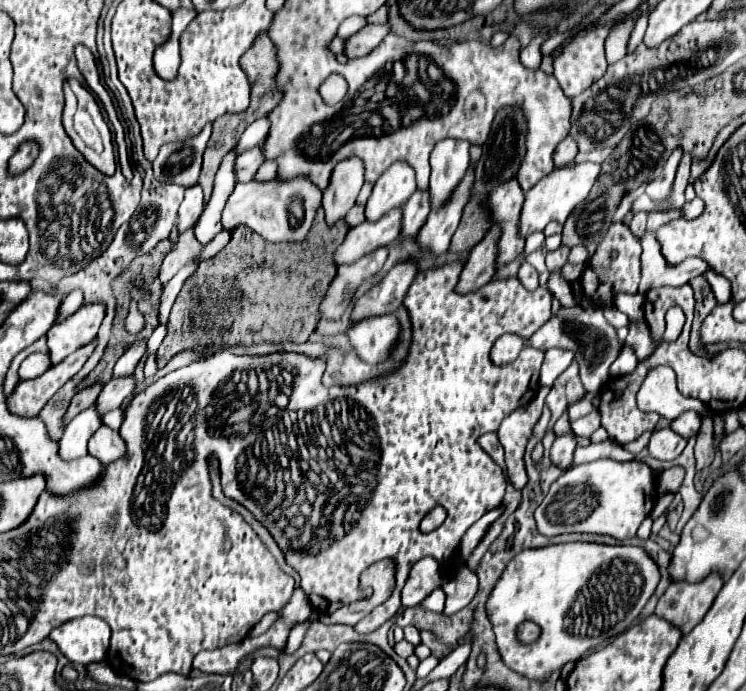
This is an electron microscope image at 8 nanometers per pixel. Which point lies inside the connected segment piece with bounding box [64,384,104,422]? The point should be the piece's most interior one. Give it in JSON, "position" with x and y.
{"position":[87,397]}

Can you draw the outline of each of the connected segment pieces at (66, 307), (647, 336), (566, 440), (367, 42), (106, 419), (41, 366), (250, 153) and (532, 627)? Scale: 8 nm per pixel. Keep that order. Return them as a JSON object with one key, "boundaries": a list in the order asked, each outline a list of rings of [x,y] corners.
{"boundaries":[[[[80,290],[70,292],[70,294],[64,298],[62,306],[60,306],[60,316],[58,316],[58,320],[66,318],[66,316],[70,316],[74,310],[78,310],[82,302],[84,302],[84,296],[82,296],[82,292],[80,292]]],[[[638,320],[636,324],[628,324],[630,328],[630,334],[626,338],[626,346],[630,346],[638,358],[638,362],[644,362],[648,360],[648,356],[652,356],[652,350],[656,348],[656,340],[652,338],[650,330],[648,330],[648,324],[646,320]]],[[[562,434],[556,436],[552,450],[550,450],[550,460],[554,466],[568,470],[572,468],[572,458],[574,458],[574,450],[576,450],[576,438],[572,434]]],[[[368,24],[356,36],[346,40],[346,56],[348,58],[360,58],[360,56],[370,54],[388,34],[390,34],[390,24],[382,24],[382,26]]],[[[117,408],[105,414],[102,418],[102,422],[113,430],[119,431],[123,422],[123,417],[123,410],[121,408]]],[[[34,353],[28,356],[20,366],[20,380],[32,380],[32,378],[42,376],[51,366],[49,354],[47,354],[47,361],[44,361],[45,358],[45,354],[42,353]]],[[[264,140],[258,142],[254,148],[248,148],[246,152],[242,152],[238,156],[238,160],[236,160],[236,178],[238,178],[238,182],[246,182],[246,180],[254,178],[256,170],[266,160],[262,146],[264,146]]],[[[524,622],[524,624],[518,626],[518,634],[520,634],[518,638],[522,642],[534,642],[538,638],[538,634],[540,634],[540,628],[534,622]]]]}

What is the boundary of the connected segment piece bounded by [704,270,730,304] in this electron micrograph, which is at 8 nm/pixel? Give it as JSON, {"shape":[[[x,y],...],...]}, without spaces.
{"shape":[[[708,270],[708,272],[704,274],[704,278],[710,282],[710,286],[712,286],[714,294],[716,294],[716,300],[718,300],[720,304],[724,304],[724,302],[730,300],[730,282],[728,282],[724,276],[716,274],[714,270]]]}

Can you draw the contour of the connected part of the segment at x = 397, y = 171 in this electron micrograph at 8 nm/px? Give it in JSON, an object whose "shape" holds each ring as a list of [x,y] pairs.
{"shape":[[[394,162],[374,184],[374,190],[366,204],[366,218],[374,222],[382,218],[388,210],[404,206],[414,190],[414,170],[408,166],[408,162]]]}

